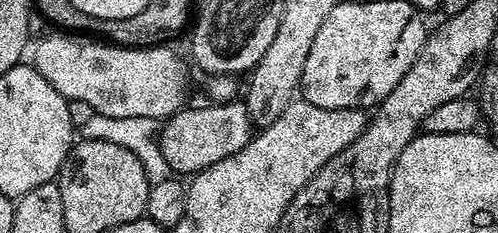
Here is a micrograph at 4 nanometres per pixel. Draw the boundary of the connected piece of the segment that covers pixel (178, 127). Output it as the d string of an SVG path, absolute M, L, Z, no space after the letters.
M234 99L204 104L198 109L192 107L180 109L160 126L159 138L163 157L174 174L199 174L207 167L243 151L249 138L254 136L255 126L247 115L244 100Z

